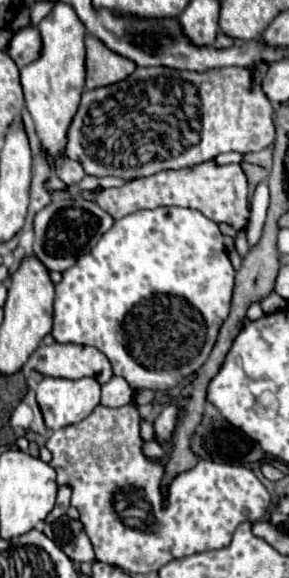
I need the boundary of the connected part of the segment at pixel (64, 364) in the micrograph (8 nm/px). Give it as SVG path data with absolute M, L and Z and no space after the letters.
M58 344L40 346L27 361L27 368L43 376L78 380L84 376L104 384L112 378L112 366L102 352L80 344Z

